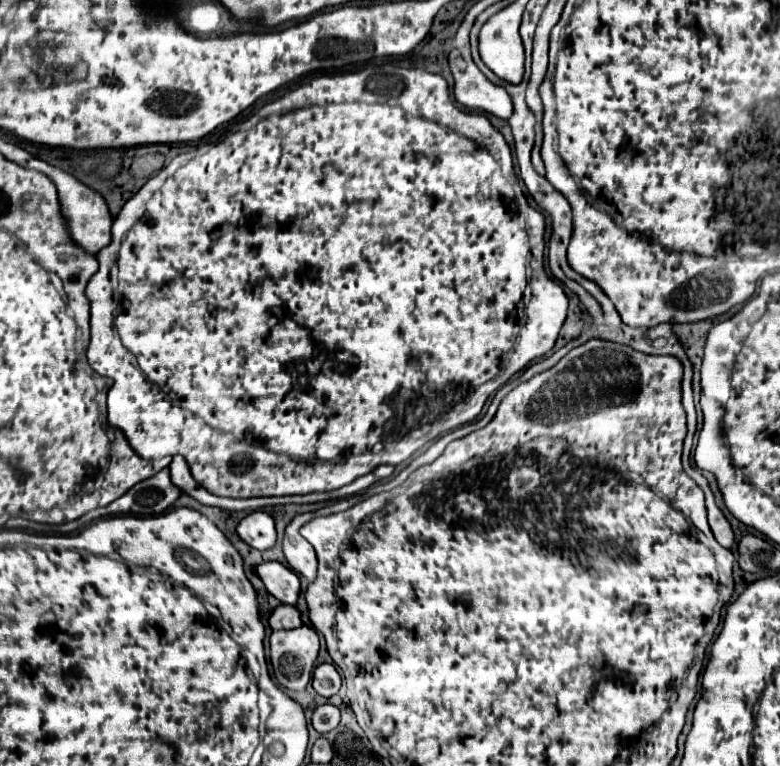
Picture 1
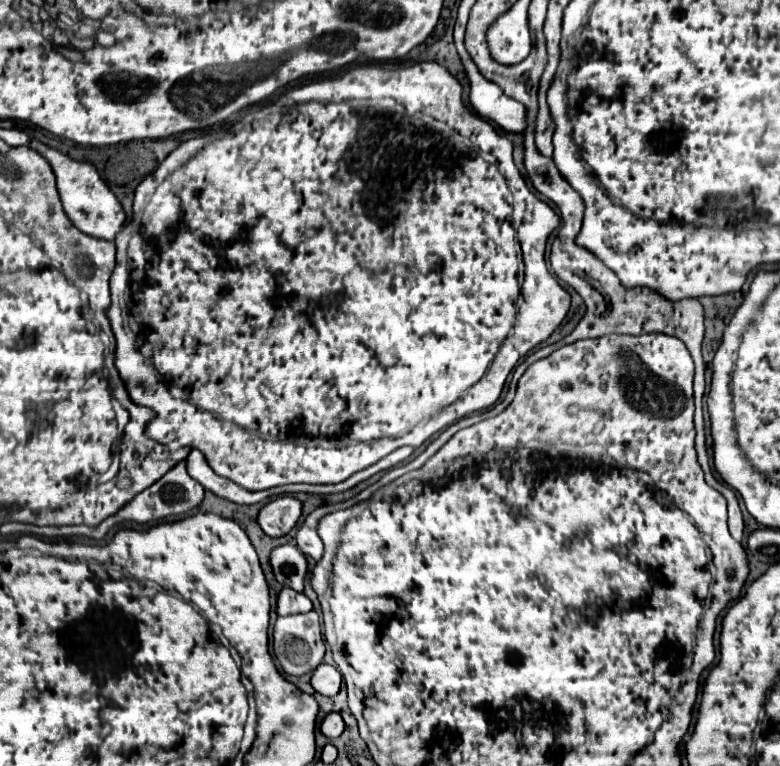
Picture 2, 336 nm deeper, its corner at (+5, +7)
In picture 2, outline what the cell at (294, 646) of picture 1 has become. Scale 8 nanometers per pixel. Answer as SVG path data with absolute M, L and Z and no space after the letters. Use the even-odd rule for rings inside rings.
M312 610L308 614L294 614L286 618L278 618L274 624L274 654L286 674L302 676L312 672L324 658L326 646L320 634L320 618Z

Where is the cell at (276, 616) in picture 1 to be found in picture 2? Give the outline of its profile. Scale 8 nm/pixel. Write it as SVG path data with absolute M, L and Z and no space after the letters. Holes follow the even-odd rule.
M282 588L282 592L278 594L278 608L276 608L278 616L302 614L310 610L312 610L312 602L302 592L296 592L292 588Z

